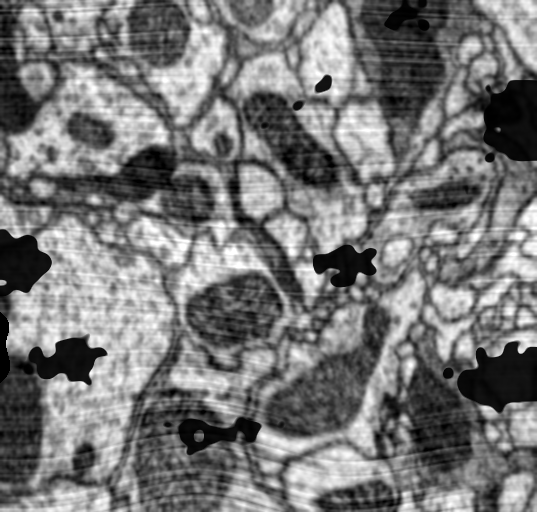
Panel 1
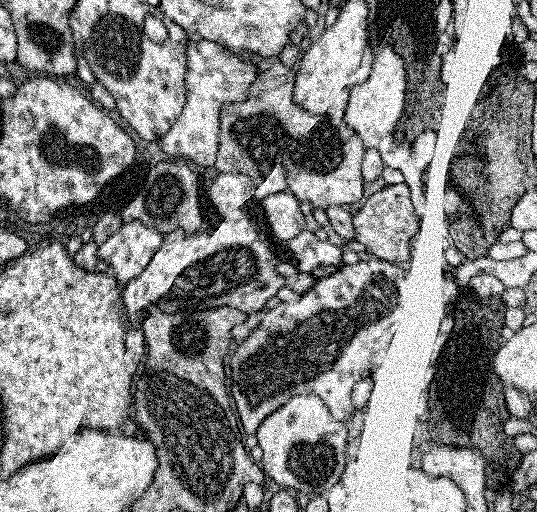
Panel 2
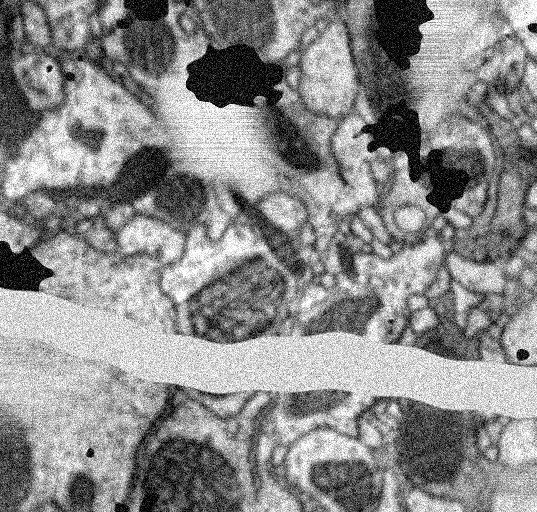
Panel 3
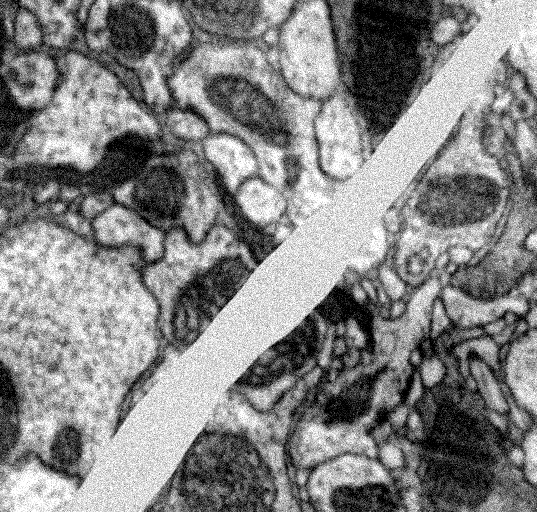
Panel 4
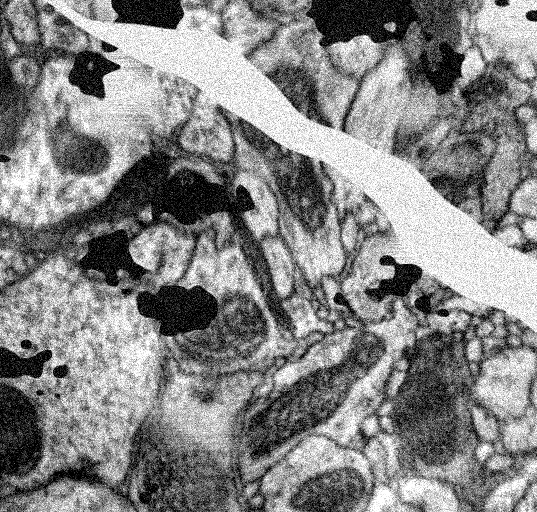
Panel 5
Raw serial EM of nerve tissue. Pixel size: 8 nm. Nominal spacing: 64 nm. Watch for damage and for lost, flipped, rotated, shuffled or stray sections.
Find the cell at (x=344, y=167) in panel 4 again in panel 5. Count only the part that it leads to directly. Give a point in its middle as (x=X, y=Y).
(x=383, y=99)

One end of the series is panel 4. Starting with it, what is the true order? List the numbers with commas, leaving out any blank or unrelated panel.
4, 3, 1, 5, 2

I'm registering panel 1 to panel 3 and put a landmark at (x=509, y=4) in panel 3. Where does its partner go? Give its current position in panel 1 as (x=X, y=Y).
(x=512, y=35)

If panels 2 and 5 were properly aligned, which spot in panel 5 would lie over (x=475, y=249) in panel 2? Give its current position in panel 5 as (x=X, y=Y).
(x=440, y=289)

